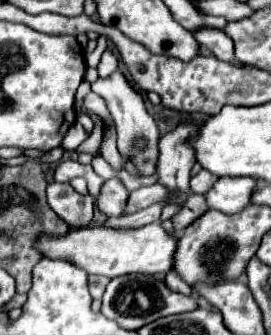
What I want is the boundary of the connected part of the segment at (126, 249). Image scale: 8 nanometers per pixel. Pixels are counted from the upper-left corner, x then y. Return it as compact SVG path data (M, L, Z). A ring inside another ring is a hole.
M158 222L136 230L110 230L102 226L76 228L64 236L42 236L36 248L50 258L66 260L88 274L118 278L124 274L166 274L172 270L176 252L176 234L168 234Z

